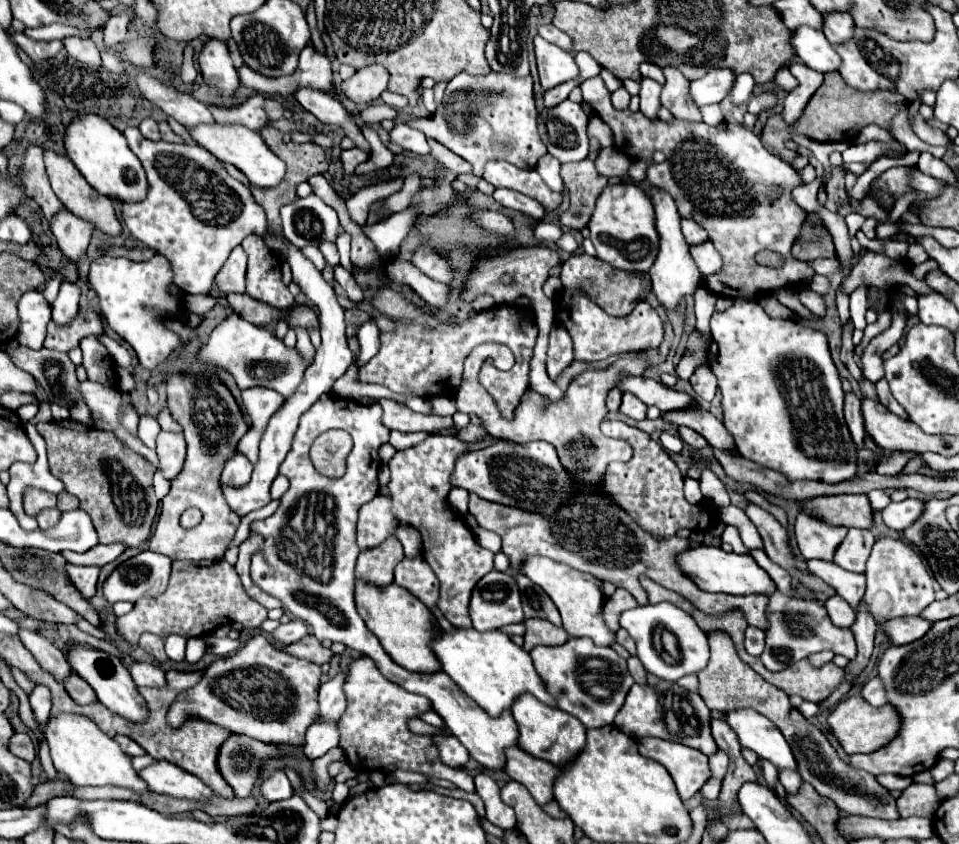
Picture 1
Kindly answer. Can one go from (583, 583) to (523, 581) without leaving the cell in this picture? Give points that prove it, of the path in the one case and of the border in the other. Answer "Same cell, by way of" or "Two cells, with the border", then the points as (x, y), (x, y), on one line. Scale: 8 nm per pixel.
Two cells, with the border (521, 573), (524, 573), (533, 583), (540, 586), (552, 599), (556, 608), (560, 611), (563, 627)

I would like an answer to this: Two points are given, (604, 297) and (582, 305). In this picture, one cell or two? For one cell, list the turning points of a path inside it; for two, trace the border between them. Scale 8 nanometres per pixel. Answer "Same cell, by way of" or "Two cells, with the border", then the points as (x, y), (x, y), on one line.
Two cells, with the border (563, 289), (565, 291), (568, 291), (571, 295), (575, 293), (587, 294), (598, 306), (600, 306), (601, 309), (604, 309), (610, 316), (625, 316)

